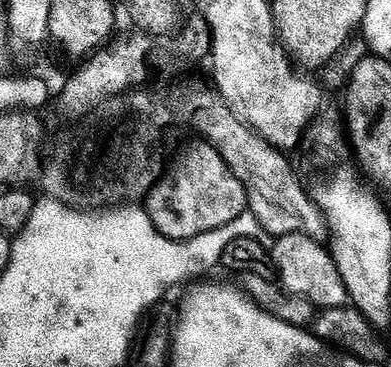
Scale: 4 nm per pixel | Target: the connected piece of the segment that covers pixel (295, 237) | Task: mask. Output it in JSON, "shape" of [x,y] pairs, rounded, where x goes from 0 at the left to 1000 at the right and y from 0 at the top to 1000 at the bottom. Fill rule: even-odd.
{"shape":[[[754,632],[716,643],[696,670],[696,711],[724,787],[742,801],[775,809],[816,842],[870,842],[893,823],[890,787],[854,698],[836,689],[808,649],[783,632]]]}

